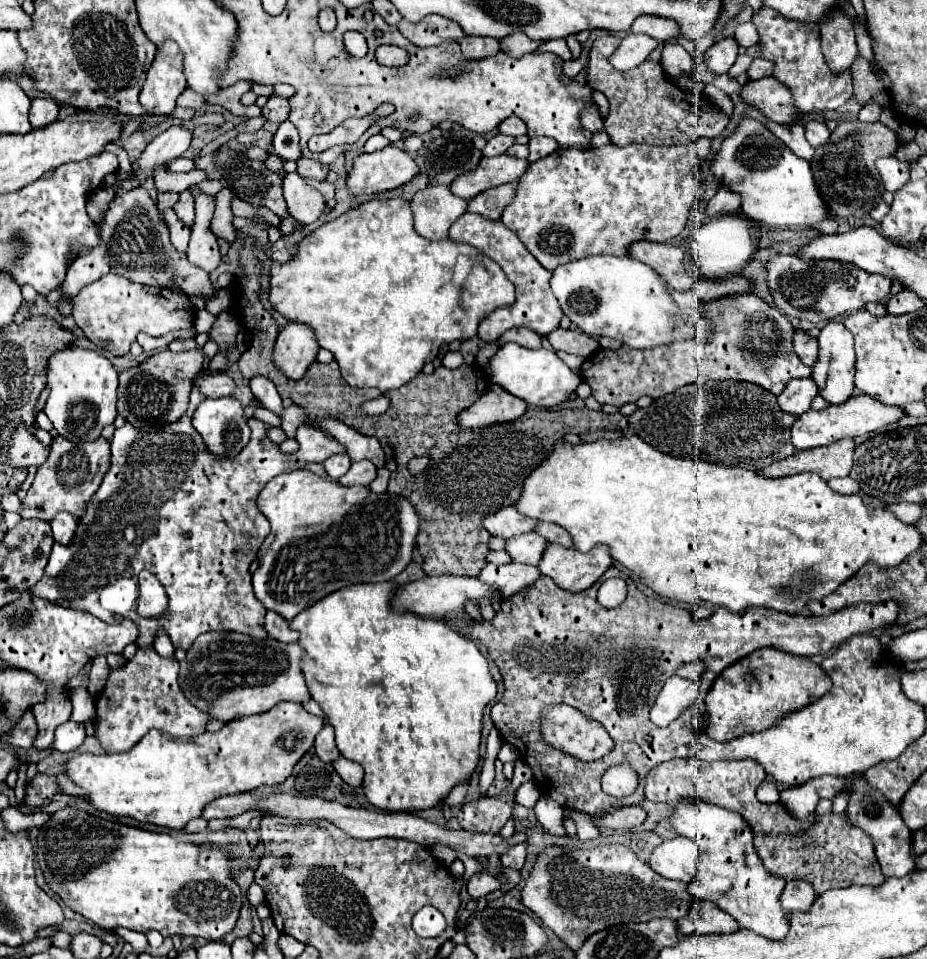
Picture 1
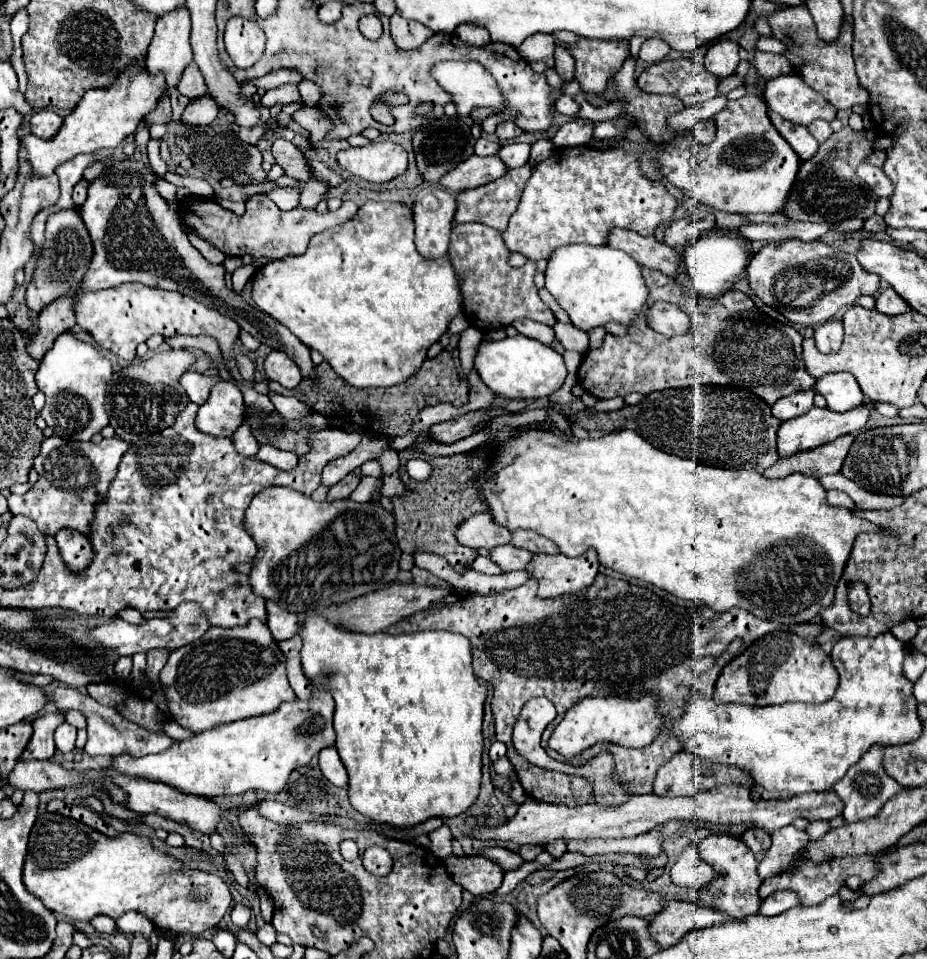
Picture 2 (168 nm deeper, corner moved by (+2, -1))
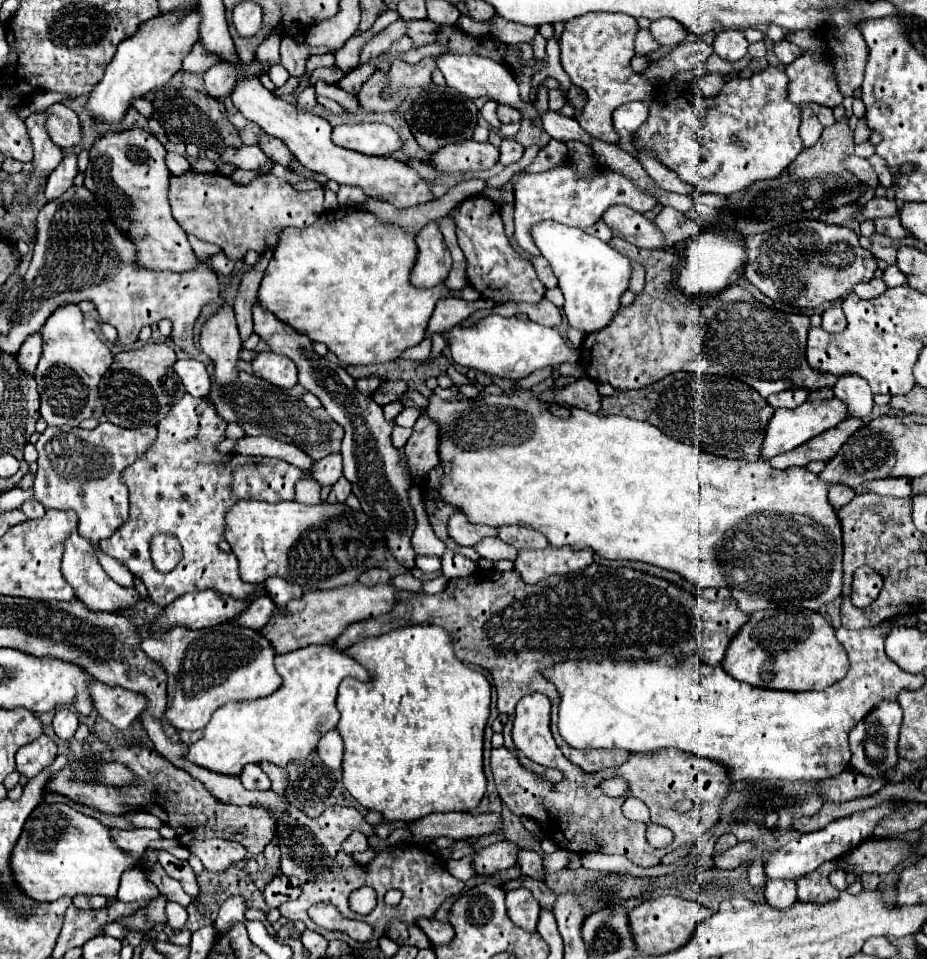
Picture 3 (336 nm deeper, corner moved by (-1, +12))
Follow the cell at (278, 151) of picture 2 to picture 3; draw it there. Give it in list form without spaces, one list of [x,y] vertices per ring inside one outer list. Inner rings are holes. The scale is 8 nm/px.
[[[259,134],[259,148],[277,164],[281,166],[289,166],[291,164],[291,152],[289,148],[275,136],[269,136],[269,134]]]

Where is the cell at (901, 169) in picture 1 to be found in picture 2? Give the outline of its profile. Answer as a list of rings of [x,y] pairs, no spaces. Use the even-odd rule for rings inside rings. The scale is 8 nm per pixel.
[[[862,163],[858,167],[858,177],[866,183],[890,183],[888,175],[880,167],[874,167],[870,163]]]

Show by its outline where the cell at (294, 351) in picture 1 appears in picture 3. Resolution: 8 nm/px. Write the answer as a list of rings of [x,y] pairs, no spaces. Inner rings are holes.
[[[261,352],[253,360],[253,374],[279,388],[293,388],[297,384],[297,368],[289,358],[275,352]]]

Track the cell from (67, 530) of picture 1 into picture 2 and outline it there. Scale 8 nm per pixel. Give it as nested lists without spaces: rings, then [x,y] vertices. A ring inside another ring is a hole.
[[[60,529],[54,535],[60,555],[64,559],[64,563],[68,563],[68,569],[72,571],[80,571],[84,567],[88,567],[90,559],[92,559],[92,547],[88,543],[88,537],[74,531],[74,529]]]

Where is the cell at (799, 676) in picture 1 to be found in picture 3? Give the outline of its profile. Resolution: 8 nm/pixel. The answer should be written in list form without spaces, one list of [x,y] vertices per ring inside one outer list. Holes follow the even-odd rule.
[[[767,608],[753,612],[733,636],[725,658],[725,670],[751,686],[771,690],[825,690],[841,680],[849,670],[845,648],[835,638],[833,626],[813,610]]]

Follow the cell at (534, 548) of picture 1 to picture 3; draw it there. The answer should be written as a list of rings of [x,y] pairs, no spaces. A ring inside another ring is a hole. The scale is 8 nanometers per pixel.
[[[483,538],[473,548],[475,548],[475,552],[481,558],[487,558],[491,562],[497,562],[497,560],[515,560],[517,558],[517,550],[513,546],[507,546],[499,538]]]

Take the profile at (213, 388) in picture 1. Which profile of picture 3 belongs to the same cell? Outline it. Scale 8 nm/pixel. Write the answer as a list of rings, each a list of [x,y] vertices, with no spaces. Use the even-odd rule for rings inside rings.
[[[187,358],[187,360],[177,360],[173,364],[175,372],[179,374],[185,390],[191,396],[205,396],[209,392],[211,380],[207,374],[207,368],[203,362],[195,360],[195,358]]]

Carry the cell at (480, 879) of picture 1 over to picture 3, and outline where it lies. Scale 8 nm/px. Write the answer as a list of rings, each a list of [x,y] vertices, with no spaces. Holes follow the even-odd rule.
[[[497,842],[489,848],[483,848],[475,854],[475,872],[477,874],[495,874],[499,870],[511,868],[517,862],[519,846],[515,842]]]

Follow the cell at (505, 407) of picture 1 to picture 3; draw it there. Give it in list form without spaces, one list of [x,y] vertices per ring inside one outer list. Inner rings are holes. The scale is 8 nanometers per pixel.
[[[421,414],[413,426],[413,434],[409,436],[405,448],[401,450],[407,458],[409,474],[413,482],[419,486],[427,482],[427,474],[439,464],[437,434],[439,434],[439,426],[435,426],[425,414]]]

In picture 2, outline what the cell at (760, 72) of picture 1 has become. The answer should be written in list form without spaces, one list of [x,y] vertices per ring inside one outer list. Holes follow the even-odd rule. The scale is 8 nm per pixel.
[[[756,51],[754,67],[756,67],[758,75],[764,79],[774,79],[774,77],[780,77],[782,73],[784,75],[792,73],[792,67],[788,67],[788,61],[784,59],[784,55],[778,55],[778,53]]]

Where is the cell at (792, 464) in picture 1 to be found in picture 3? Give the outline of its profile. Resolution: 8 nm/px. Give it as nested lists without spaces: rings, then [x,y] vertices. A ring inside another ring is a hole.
[[[847,418],[847,420],[839,422],[835,428],[829,428],[823,434],[811,438],[811,442],[805,442],[803,446],[797,446],[795,450],[789,450],[789,452],[783,452],[783,454],[771,458],[769,464],[773,468],[783,470],[783,468],[791,468],[791,466],[807,466],[807,462],[811,462],[811,460],[829,462],[839,452],[843,442],[855,430],[859,430],[863,426],[865,426],[863,420]]]

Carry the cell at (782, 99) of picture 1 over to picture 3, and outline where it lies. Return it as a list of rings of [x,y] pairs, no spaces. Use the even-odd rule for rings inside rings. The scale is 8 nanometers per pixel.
[[[805,52],[793,64],[787,66],[791,78],[789,98],[795,104],[821,104],[835,108],[843,102],[839,86],[833,74],[831,60],[821,58],[819,52]]]

